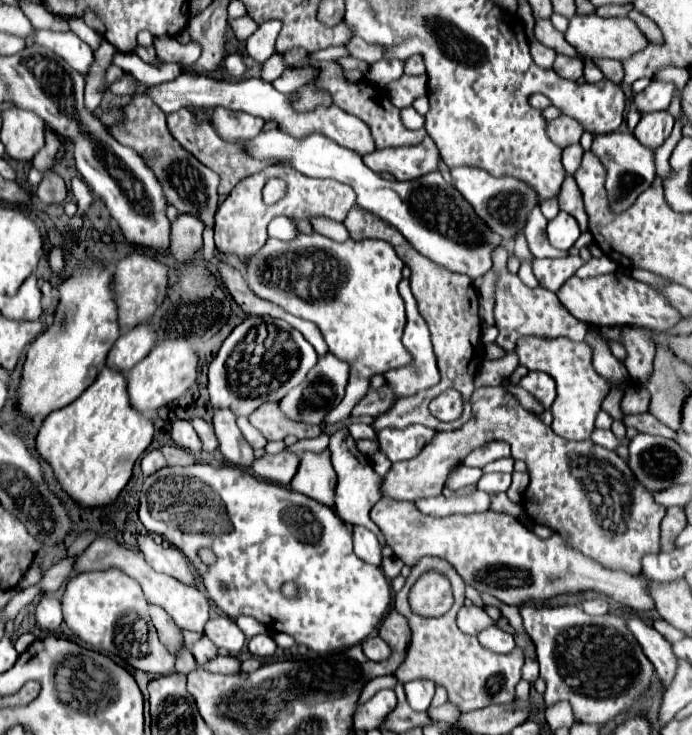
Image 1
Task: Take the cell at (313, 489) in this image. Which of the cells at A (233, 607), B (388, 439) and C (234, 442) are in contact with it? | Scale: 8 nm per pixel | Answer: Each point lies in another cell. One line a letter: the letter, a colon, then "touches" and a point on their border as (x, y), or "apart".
A: touches (309, 497)
B: apart
C: apart

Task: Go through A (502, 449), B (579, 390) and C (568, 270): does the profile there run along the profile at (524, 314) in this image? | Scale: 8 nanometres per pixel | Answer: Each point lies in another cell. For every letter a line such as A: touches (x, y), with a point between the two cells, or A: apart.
A: apart
B: touches (547, 338)
C: touches (546, 288)

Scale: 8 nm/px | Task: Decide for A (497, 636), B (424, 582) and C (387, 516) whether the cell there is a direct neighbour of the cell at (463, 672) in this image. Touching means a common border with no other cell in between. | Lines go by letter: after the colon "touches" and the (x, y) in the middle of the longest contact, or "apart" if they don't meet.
A: touches (492, 650)
B: touches (416, 580)
C: touches (445, 560)

